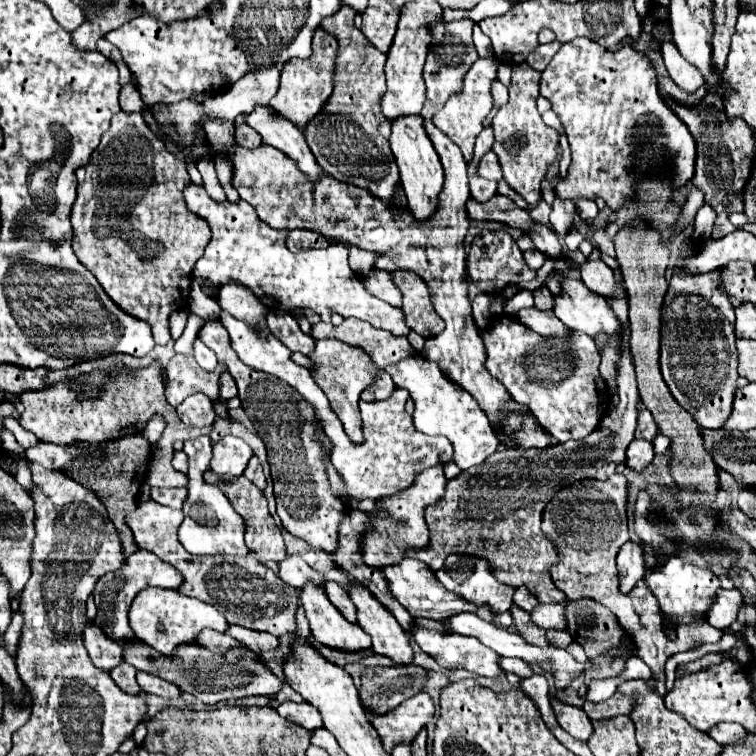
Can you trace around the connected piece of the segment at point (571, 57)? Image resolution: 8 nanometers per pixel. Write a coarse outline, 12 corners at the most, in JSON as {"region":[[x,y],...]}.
{"region":[[564,43],[542,71],[572,149],[562,200],[678,189],[694,137],[650,57]]}

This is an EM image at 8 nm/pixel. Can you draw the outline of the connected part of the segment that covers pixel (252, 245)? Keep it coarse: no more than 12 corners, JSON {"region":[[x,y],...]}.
{"region":[[186,201],[212,229],[192,275],[268,307],[358,317],[408,335],[402,309],[354,279],[348,249],[292,253],[254,207]]}

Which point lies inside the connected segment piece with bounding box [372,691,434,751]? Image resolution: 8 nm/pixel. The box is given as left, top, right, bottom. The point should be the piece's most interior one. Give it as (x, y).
(404, 724)

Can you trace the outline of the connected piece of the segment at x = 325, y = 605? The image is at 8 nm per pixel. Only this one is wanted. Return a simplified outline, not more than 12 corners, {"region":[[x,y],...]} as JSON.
{"region":[[316,583],[300,601],[318,643],[342,651],[372,647]]}

